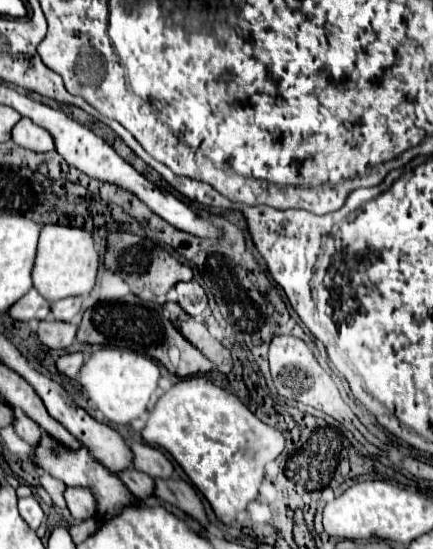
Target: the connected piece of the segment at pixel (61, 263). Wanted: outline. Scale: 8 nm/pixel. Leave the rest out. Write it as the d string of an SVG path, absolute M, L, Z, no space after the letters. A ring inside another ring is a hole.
M44 225L38 239L36 263L32 267L34 289L48 301L58 301L72 295L88 295L96 283L98 251L94 249L92 235L66 225Z

